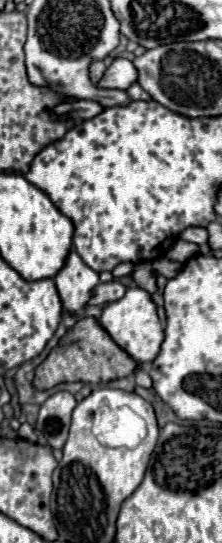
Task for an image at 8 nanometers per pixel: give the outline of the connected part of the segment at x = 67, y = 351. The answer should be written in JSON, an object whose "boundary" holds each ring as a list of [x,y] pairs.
{"boundary":[[[82,318],[74,324],[74,328],[60,340],[60,344],[48,354],[48,358],[36,368],[34,386],[38,390],[48,390],[62,382],[84,382],[90,386],[102,386],[118,378],[134,376],[140,364],[132,360],[98,324],[94,318]]]}

